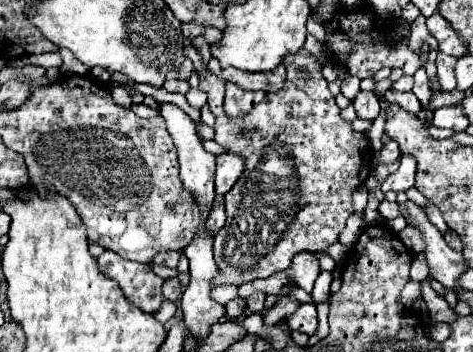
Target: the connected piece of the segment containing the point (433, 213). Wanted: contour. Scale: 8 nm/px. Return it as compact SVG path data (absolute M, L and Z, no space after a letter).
M429 205L429 207L425 207L425 211L427 211L427 217L429 217L429 221L435 225L435 227L439 227L439 231L447 231L449 227L447 227L447 223L445 223L445 219L443 219L443 215L441 215L441 211L435 207L435 205Z

